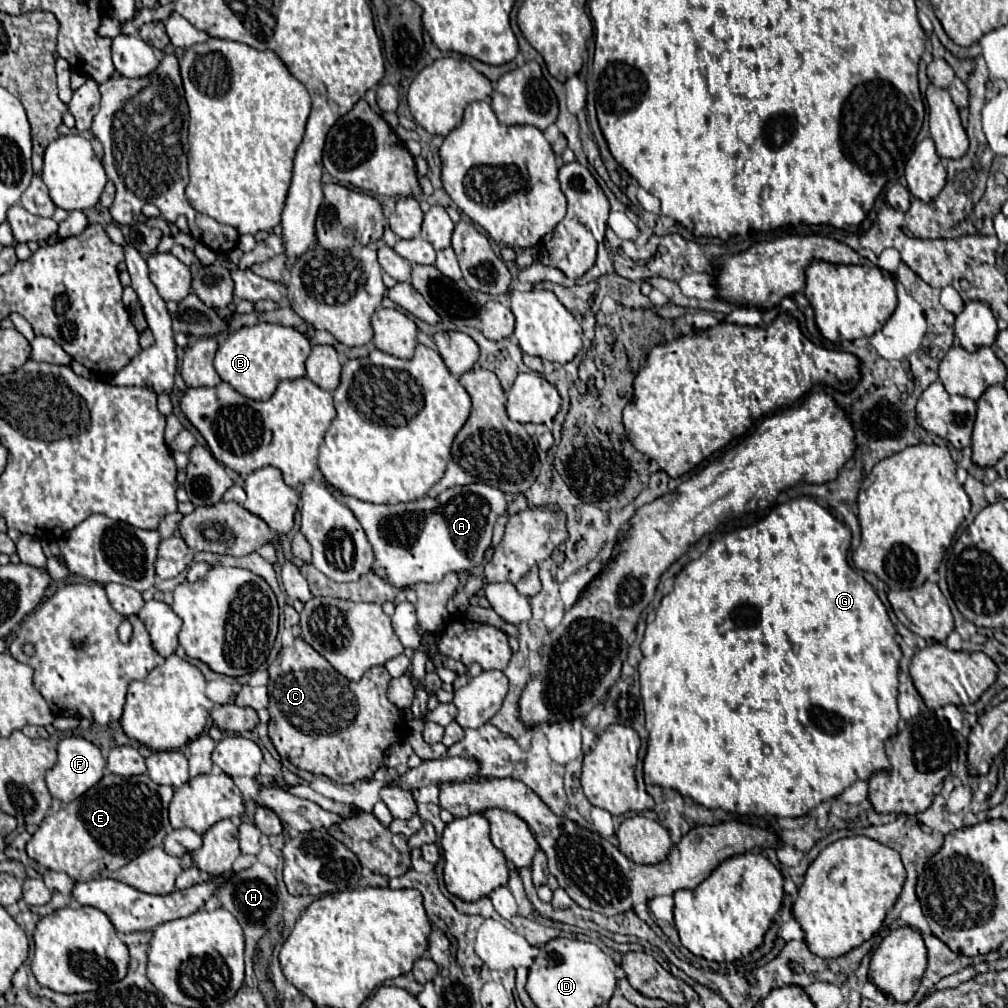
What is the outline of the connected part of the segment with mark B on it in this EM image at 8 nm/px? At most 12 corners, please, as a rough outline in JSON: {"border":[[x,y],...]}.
{"border":[[259,323],[229,335],[215,371],[267,401],[279,381],[305,377],[311,343]]}

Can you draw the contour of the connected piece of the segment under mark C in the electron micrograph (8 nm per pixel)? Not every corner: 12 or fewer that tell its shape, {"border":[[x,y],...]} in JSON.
{"border":[[301,637],[269,665],[269,739],[349,785],[405,733],[389,673]]}

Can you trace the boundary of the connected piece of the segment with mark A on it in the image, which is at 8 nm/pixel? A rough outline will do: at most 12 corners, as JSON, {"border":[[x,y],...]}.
{"border":[[485,483],[341,501],[397,589],[483,563],[505,495]]}

